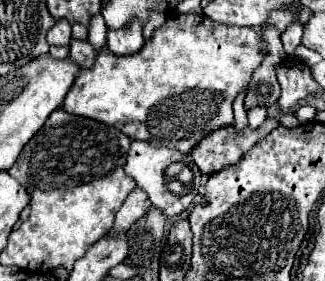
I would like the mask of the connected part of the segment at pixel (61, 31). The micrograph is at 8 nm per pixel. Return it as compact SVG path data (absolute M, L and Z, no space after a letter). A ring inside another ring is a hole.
M58 20L50 32L48 32L48 40L52 46L64 46L70 42L70 36L72 36L72 30L70 30L70 24L68 20Z

